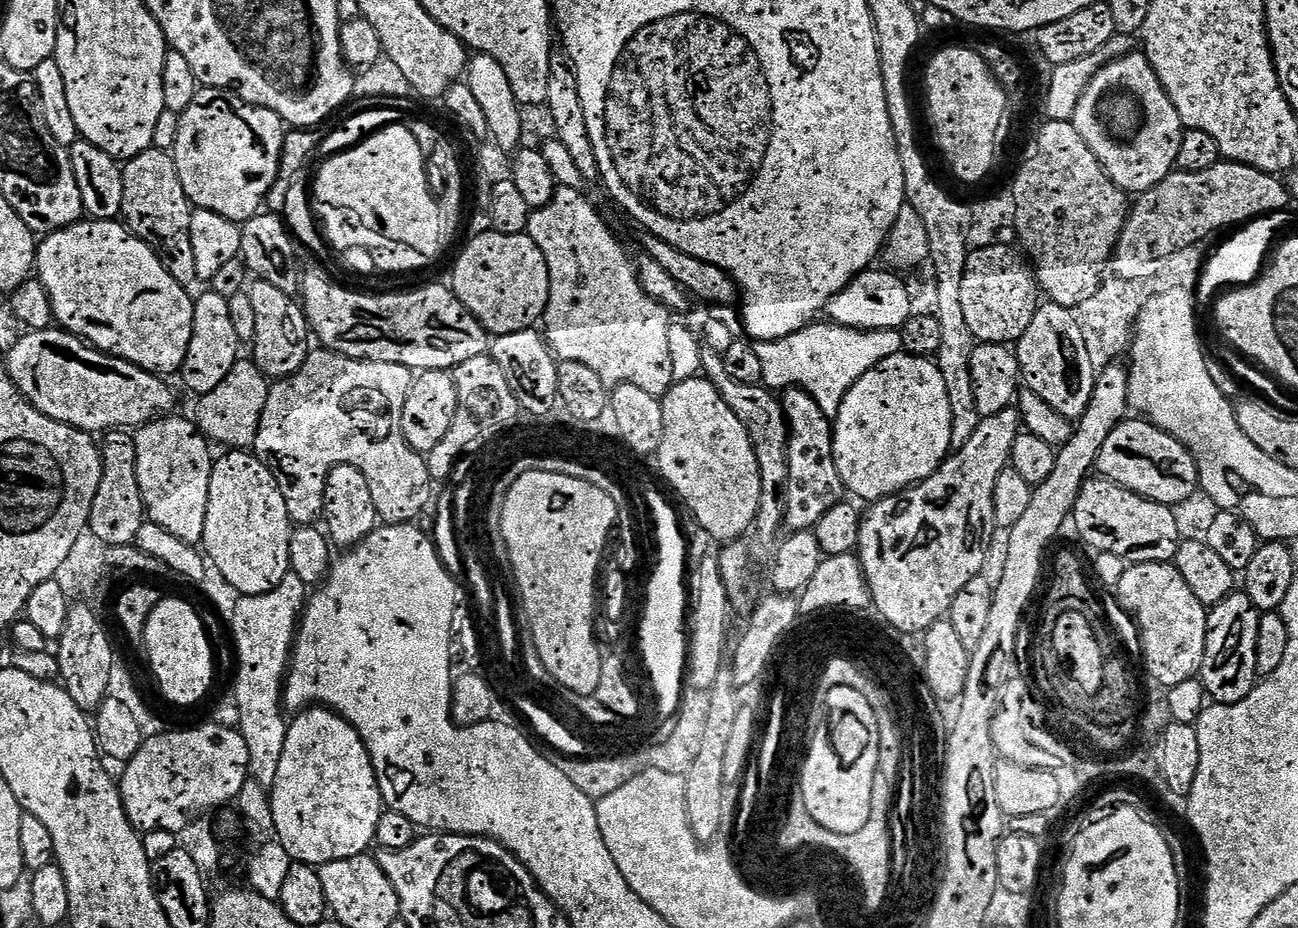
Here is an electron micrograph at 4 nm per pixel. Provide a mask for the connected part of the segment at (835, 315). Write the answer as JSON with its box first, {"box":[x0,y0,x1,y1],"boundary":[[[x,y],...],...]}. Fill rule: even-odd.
{"box":[826,270,914,331],"boundary":[[[865,270],[845,286],[834,299],[828,303],[826,316],[834,324],[843,327],[860,328],[862,331],[886,331],[888,329],[903,329],[914,315],[912,296],[908,288],[899,280],[897,273],[872,272]]]}

